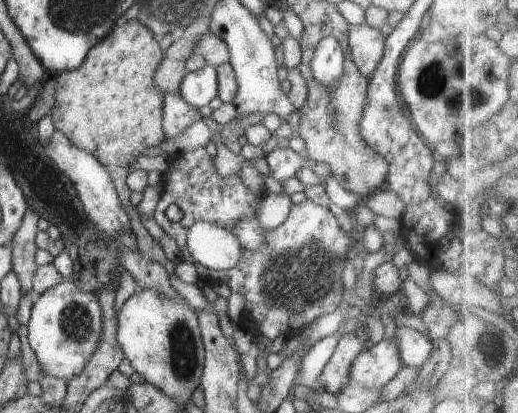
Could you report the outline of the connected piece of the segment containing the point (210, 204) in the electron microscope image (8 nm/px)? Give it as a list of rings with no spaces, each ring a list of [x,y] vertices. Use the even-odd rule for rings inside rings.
[[[204,147],[184,153],[180,151],[169,158],[168,170],[162,175],[163,193],[153,216],[158,225],[178,244],[183,260],[189,260],[186,251],[186,241],[189,228],[197,222],[209,222],[230,231],[241,244],[241,259],[236,267],[230,270],[208,270],[193,262],[201,284],[218,285],[225,283],[233,292],[244,296],[245,308],[240,315],[239,326],[255,337],[268,337],[274,340],[280,334],[288,336],[293,341],[307,324],[314,322],[321,316],[327,316],[336,311],[343,298],[342,269],[345,258],[348,258],[348,235],[344,232],[336,217],[329,208],[316,205],[311,200],[294,204],[288,218],[274,230],[264,229],[257,221],[257,210],[263,199],[252,193],[239,175],[220,178],[214,168],[212,157],[205,152]],[[170,205],[177,205],[182,209],[184,217],[178,223],[172,223],[165,215]]]

